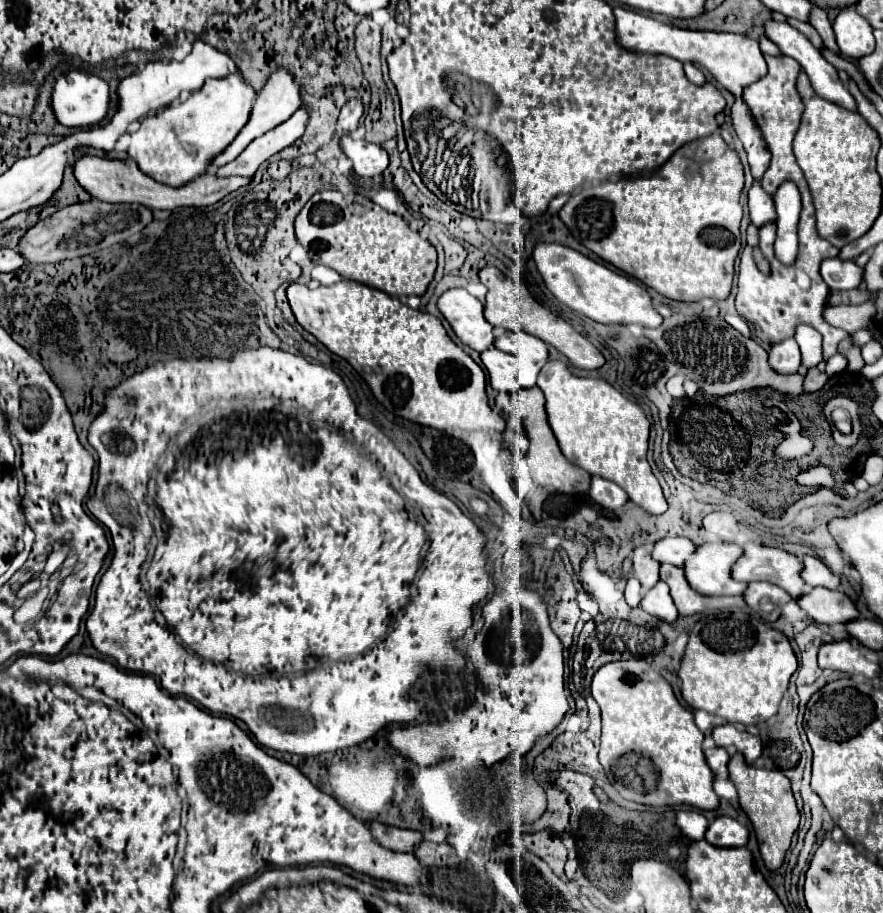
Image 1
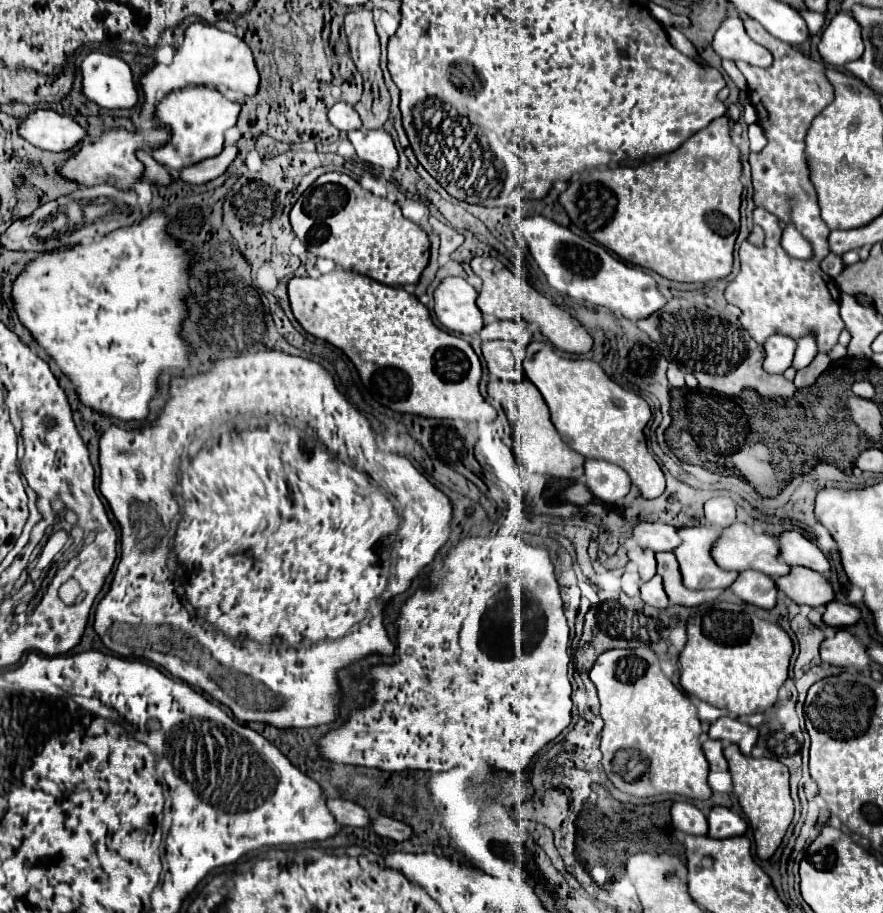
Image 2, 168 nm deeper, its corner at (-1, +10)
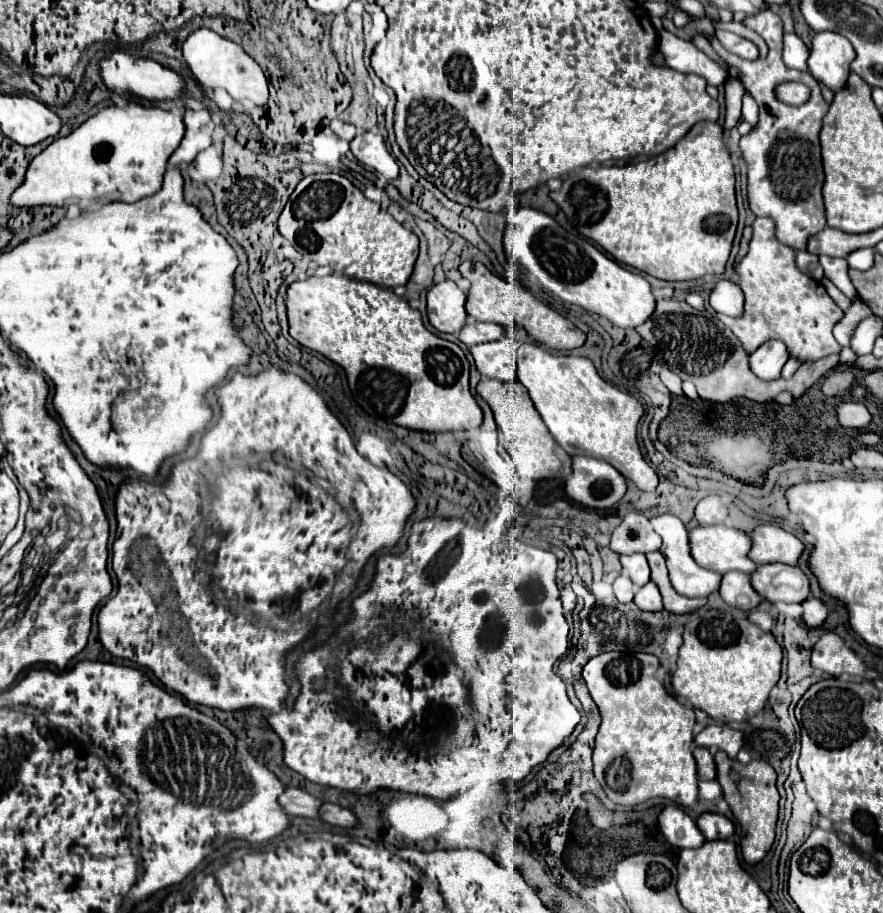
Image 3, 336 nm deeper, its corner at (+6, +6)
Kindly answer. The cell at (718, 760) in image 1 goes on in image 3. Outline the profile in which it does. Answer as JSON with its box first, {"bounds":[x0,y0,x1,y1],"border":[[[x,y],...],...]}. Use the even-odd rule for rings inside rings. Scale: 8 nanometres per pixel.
{"bounds":[693,746,717,780],"border":[[[697,746],[693,750],[693,756],[697,760],[697,774],[699,774],[699,780],[715,780],[717,776],[717,770],[715,770],[715,762],[713,762],[713,756],[707,748],[701,748]]]}

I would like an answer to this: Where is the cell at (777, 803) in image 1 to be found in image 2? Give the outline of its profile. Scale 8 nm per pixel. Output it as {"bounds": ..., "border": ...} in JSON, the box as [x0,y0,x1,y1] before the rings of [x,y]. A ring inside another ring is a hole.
{"bounds":[724,744,794,860],"border":[[[728,744],[724,748],[724,756],[728,760],[728,772],[732,776],[734,794],[738,796],[738,802],[754,830],[756,854],[758,858],[766,860],[780,846],[794,816],[794,804],[792,804],[790,786],[788,786],[788,768],[774,758],[744,756],[734,744]]]}

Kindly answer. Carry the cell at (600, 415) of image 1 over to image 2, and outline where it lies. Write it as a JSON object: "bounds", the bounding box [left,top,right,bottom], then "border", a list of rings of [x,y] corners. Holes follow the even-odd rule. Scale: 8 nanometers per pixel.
{"bounds":[524,342,664,498],"border":[[[530,342],[524,360],[526,378],[544,396],[552,422],[562,440],[584,458],[600,458],[624,468],[644,498],[658,498],[664,492],[664,472],[646,448],[644,426],[650,420],[648,402],[633,390],[620,388],[592,360],[566,360],[544,342]]]}

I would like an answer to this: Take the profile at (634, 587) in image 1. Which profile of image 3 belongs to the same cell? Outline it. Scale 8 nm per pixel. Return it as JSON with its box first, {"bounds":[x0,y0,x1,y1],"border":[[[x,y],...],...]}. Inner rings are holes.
{"bounds":[613,568,635,602],"border":[[[623,568],[622,575],[613,582],[613,592],[615,592],[619,602],[631,602],[633,600],[633,592],[635,592],[633,580],[629,580],[629,576],[623,572]]]}

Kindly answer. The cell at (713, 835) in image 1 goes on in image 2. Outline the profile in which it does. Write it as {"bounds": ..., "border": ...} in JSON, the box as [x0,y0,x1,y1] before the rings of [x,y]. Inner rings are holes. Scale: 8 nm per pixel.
{"bounds":[708,806,746,838],"border":[[[724,806],[712,808],[712,812],[708,816],[708,826],[710,826],[708,836],[712,836],[712,838],[742,836],[746,832],[746,822],[738,814],[730,812]]]}

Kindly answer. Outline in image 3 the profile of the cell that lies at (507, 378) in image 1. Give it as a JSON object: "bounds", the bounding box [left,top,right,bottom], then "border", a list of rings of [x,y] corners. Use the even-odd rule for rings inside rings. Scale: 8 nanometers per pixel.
{"bounds":[471,334,519,382],"border":[[[507,334],[501,340],[487,342],[487,344],[477,344],[471,350],[475,358],[477,370],[495,380],[503,382],[519,382],[517,379],[517,365],[515,365],[515,352],[519,348],[519,342]]]}

